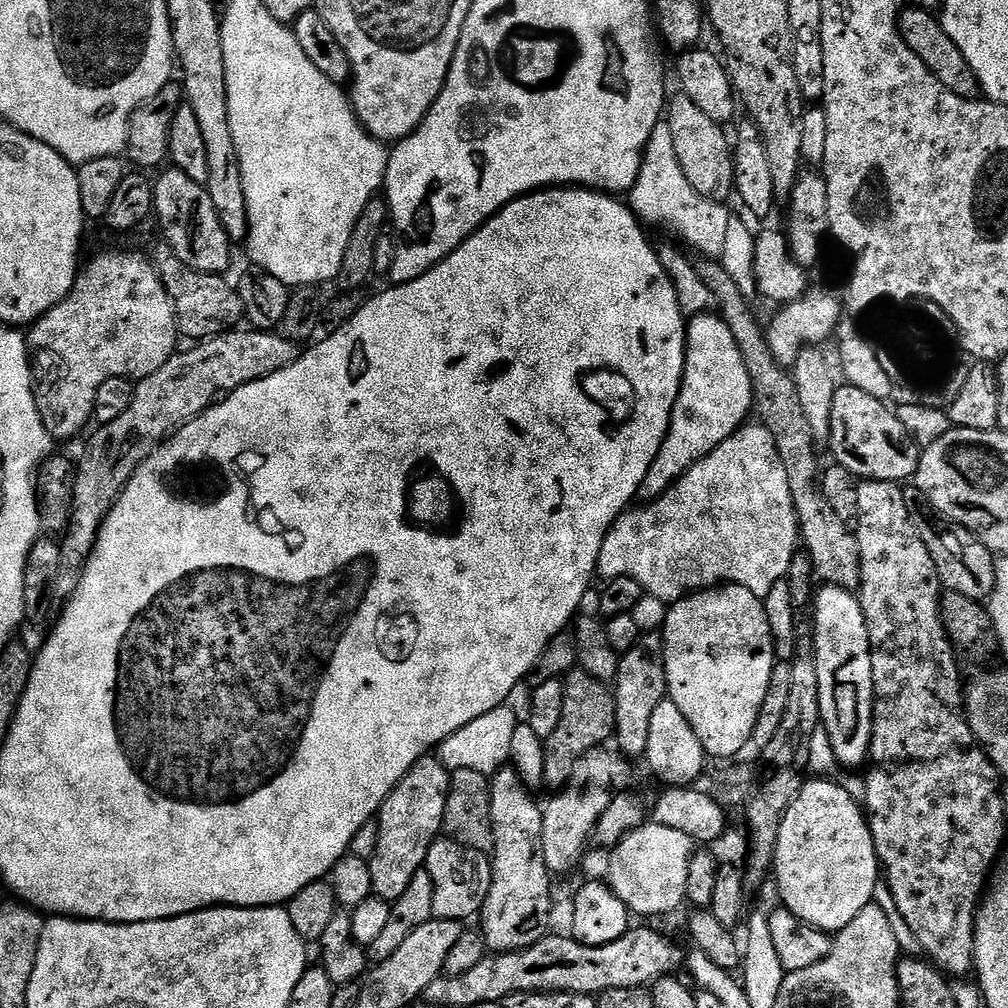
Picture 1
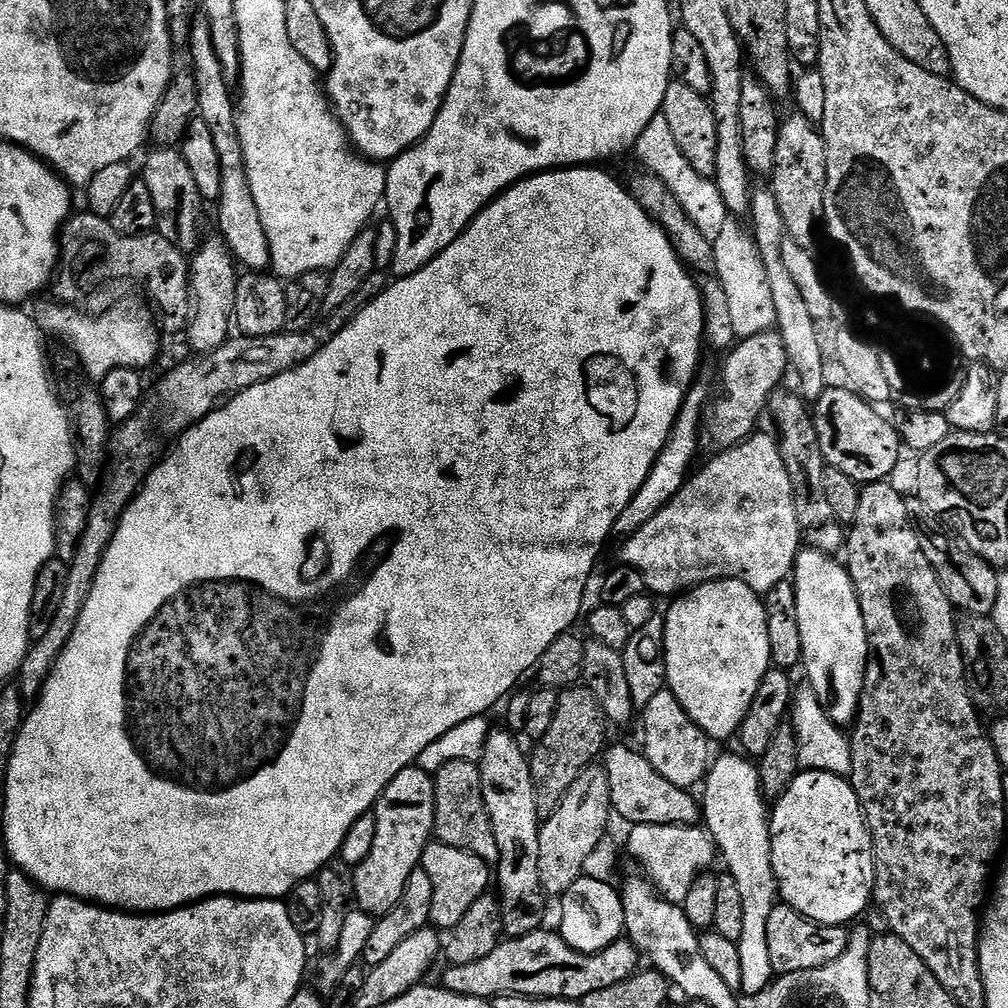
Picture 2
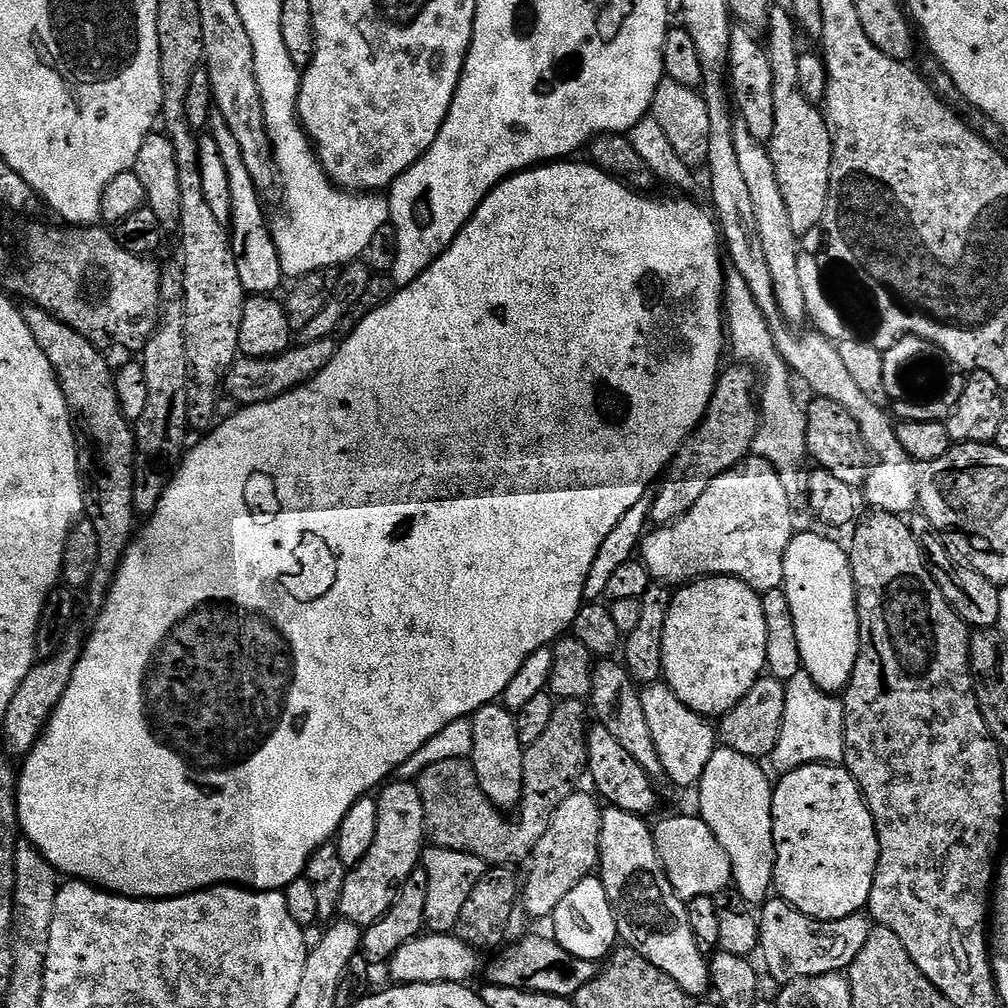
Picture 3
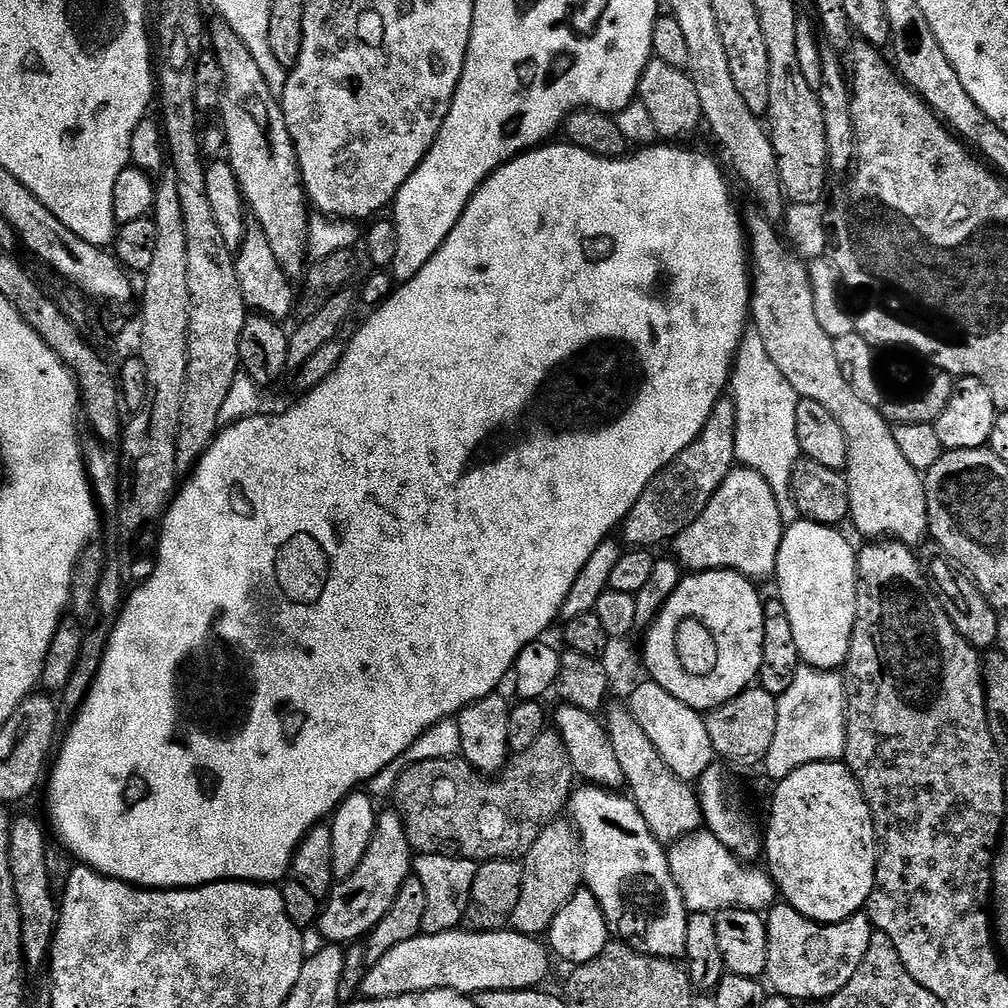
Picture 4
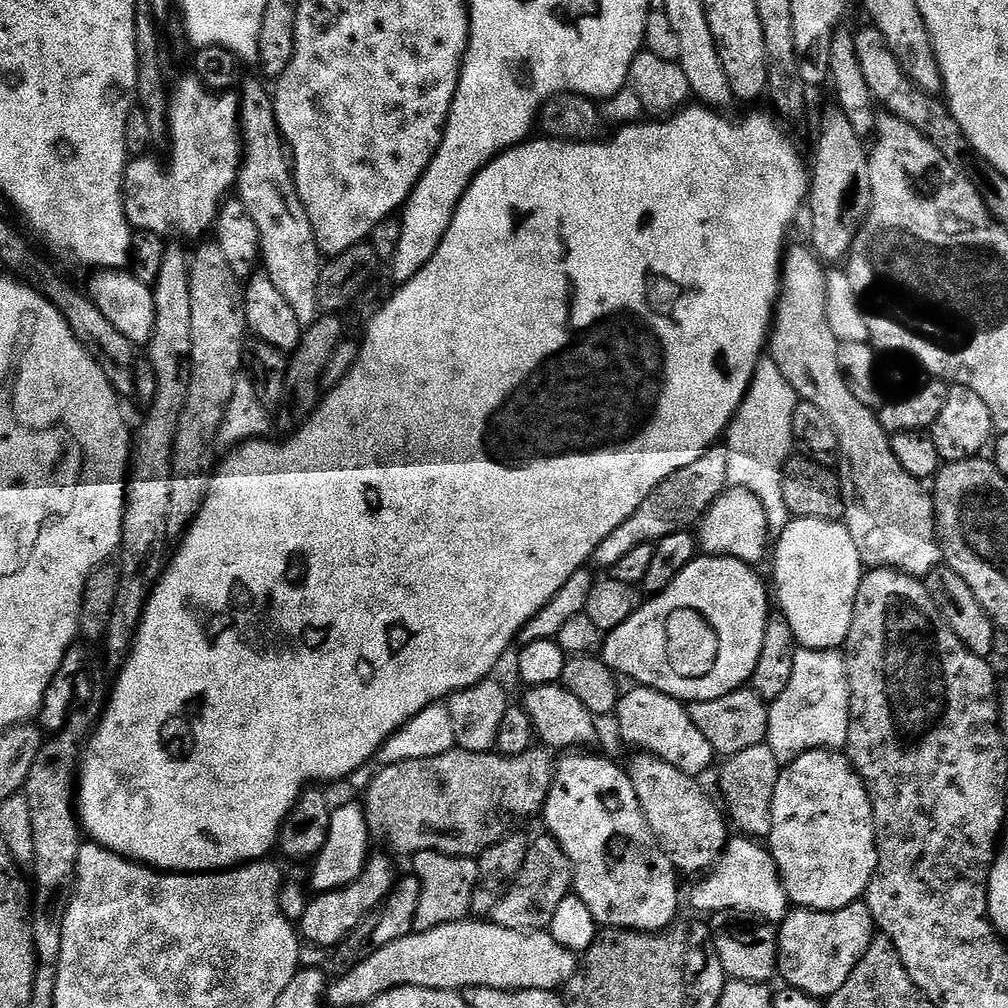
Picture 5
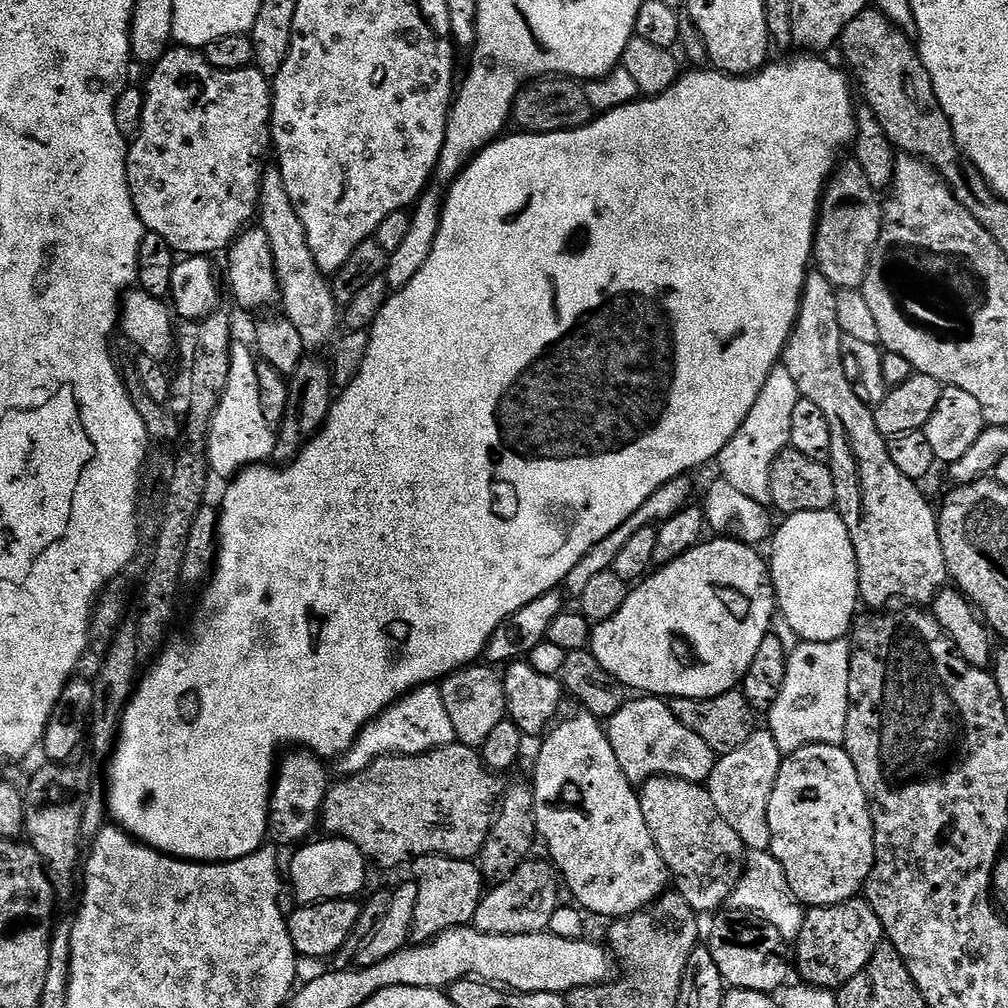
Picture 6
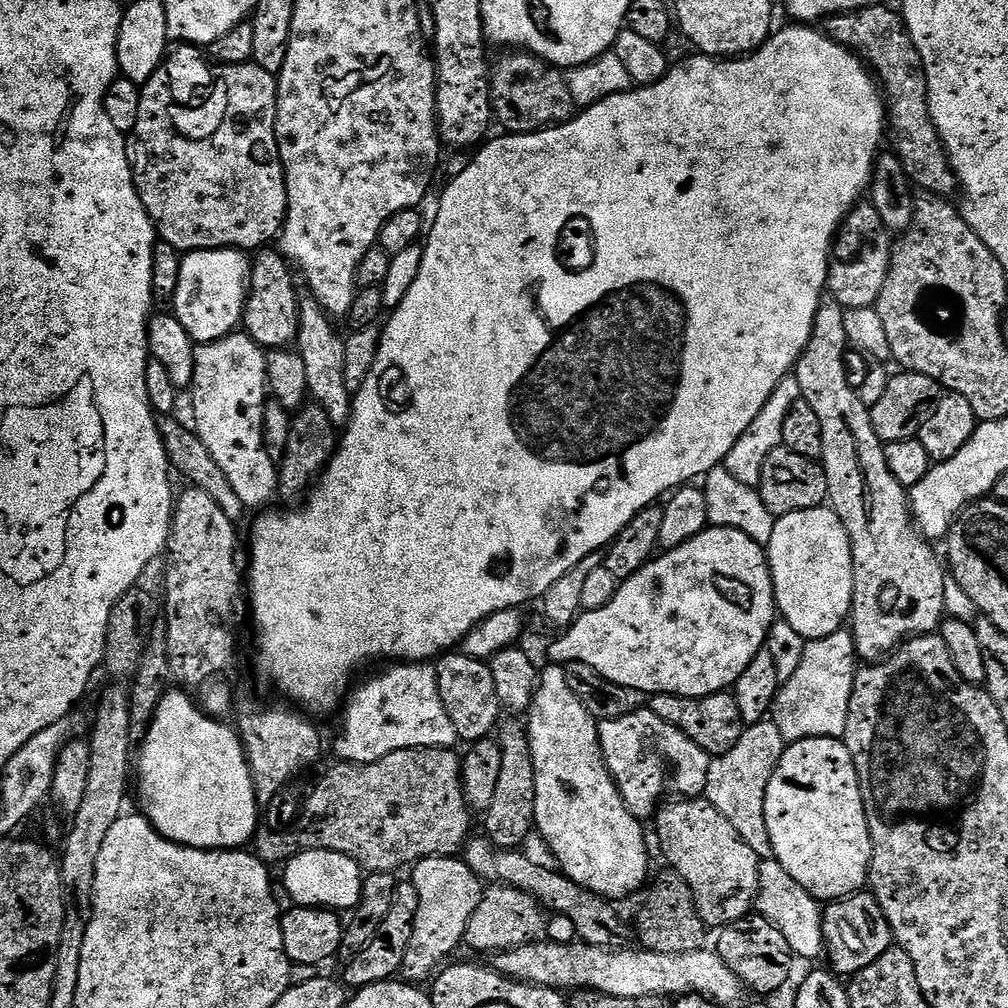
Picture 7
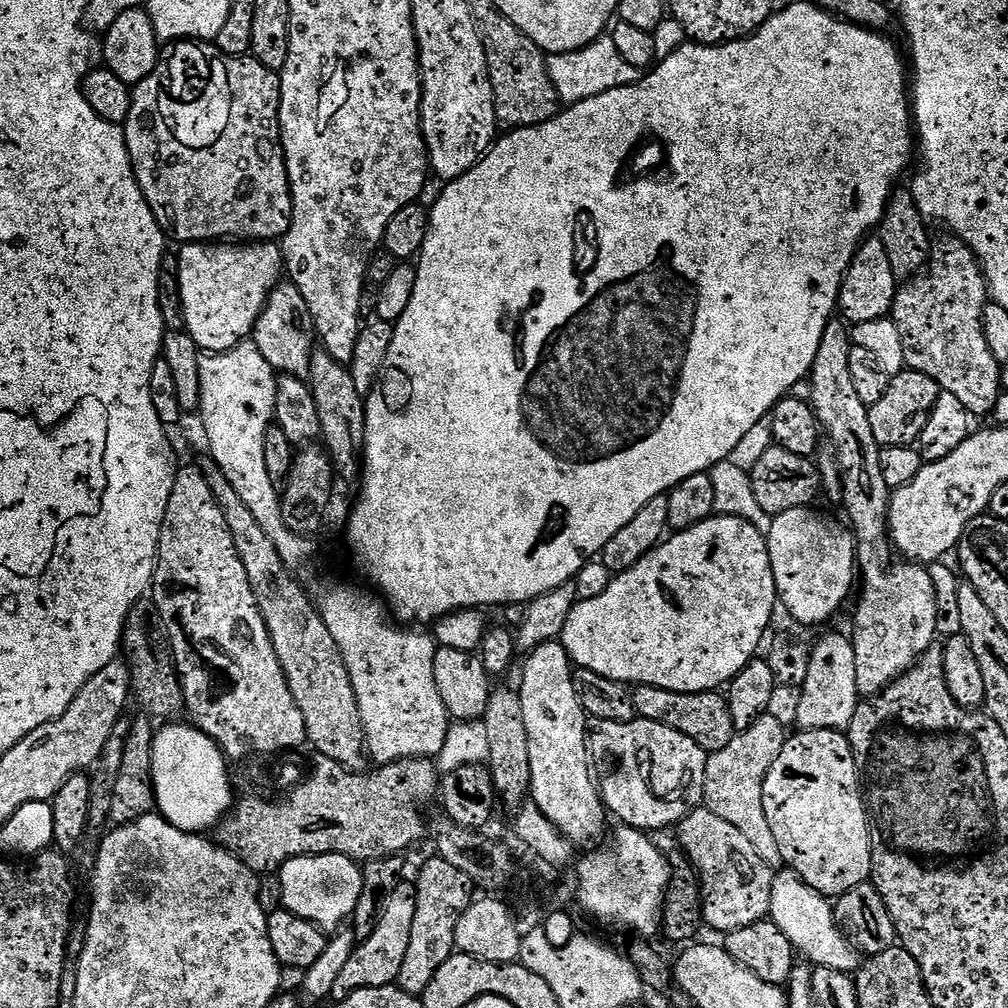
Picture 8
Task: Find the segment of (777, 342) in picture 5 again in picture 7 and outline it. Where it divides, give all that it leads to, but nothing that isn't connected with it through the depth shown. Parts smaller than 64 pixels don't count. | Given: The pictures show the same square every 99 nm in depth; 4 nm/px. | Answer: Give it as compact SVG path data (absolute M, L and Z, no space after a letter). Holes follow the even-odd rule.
M825 298L821 300L818 306L818 314L814 318L814 326L810 334L810 342L804 347L803 354L800 355L800 360L796 363L794 375L797 378L798 386L801 387L802 399L810 406L814 406L814 410L821 418L828 418L822 424L822 442L823 454L820 463L823 466L826 474L827 494L829 505L839 515L839 520L846 526L848 537L852 543L852 573L854 574L854 590L852 591L852 610L850 613L850 631L852 637L856 639L856 654L861 661L875 662L881 659L882 654L887 654L893 648L899 648L905 640L913 636L922 636L925 634L932 634L939 629L942 621L945 619L944 613L944 576L946 580L946 568L940 560L936 557L936 552L931 543L925 540L920 535L919 531L914 527L913 518L911 516L911 501L908 490L894 478L894 474L890 474L890 468L886 463L886 454L884 443L878 438L878 434L874 431L874 424L870 419L871 409L869 405L863 404L860 401L859 391L848 381L848 368L844 365L844 351L849 351L850 345L846 338L846 322L844 321L845 308L842 307L836 300Z

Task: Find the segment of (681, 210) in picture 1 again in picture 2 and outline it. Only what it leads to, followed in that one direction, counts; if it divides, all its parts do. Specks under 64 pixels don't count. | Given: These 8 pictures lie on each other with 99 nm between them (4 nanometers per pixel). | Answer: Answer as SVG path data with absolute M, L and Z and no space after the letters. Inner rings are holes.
M658 115L650 118L650 126L642 130L642 134L636 140L634 156L640 159L639 167L641 169L653 172L662 182L670 188L670 194L682 204L682 210L690 216L690 222L698 226L698 230L710 241L718 238L722 226L730 217L726 210L726 202L722 202L722 194L718 194L718 186L715 179L698 174L690 162L686 162L686 154L678 150L678 141L670 130L664 115Z

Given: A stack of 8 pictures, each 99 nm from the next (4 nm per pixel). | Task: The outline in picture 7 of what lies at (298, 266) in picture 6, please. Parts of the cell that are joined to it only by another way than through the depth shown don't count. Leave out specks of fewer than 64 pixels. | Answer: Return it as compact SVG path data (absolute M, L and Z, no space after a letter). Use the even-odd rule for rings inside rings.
M301 299L298 334L294 345L302 362L306 362L306 382L308 395L330 418L335 426L343 426L352 417L353 393L346 390L346 346L345 337L336 333L333 317L322 310L317 300Z

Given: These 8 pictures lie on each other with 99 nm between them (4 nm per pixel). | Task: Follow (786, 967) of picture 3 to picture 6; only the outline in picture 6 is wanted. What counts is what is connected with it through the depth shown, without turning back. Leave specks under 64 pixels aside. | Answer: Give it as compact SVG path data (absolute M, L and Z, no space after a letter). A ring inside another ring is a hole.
M863 898L847 900L829 908L808 908L802 934L794 942L794 968L799 979L815 988L839 990L854 974L858 974L870 961L885 939L878 914Z

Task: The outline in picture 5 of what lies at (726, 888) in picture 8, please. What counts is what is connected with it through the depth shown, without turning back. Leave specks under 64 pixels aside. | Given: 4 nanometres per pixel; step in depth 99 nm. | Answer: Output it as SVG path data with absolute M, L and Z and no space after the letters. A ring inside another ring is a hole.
M637 751L636 757L626 764L634 794L642 806L642 814L652 831L652 837L660 845L668 861L677 873L699 877L716 867L724 855L730 839L730 824L722 811L721 805L708 797L701 781L694 776L687 776L682 770L662 762L648 752Z

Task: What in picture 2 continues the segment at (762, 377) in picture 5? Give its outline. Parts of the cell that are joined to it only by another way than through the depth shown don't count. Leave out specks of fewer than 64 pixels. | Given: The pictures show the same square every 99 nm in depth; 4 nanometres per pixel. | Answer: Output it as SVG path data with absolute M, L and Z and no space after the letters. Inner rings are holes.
M728 217L718 238L713 241L715 281L719 282L727 297L734 332L739 339L754 336L775 327L777 314L765 263L751 233L740 226L741 221Z

